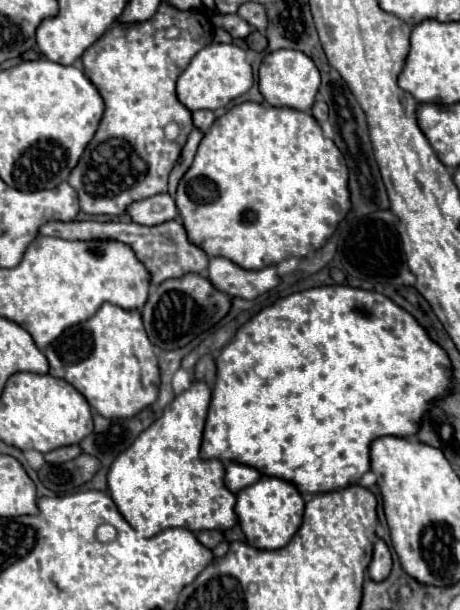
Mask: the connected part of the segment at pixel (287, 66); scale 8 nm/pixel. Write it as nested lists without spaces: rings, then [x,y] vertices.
[[[278,49],[264,57],[258,71],[258,85],[268,105],[290,107],[296,111],[310,111],[320,87],[320,71],[306,53],[294,49]]]

